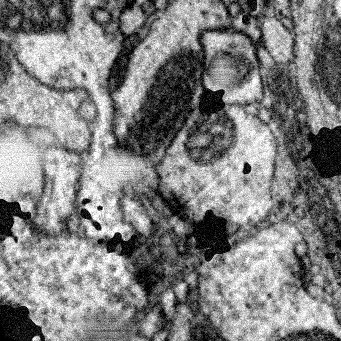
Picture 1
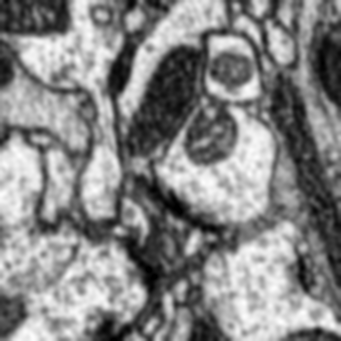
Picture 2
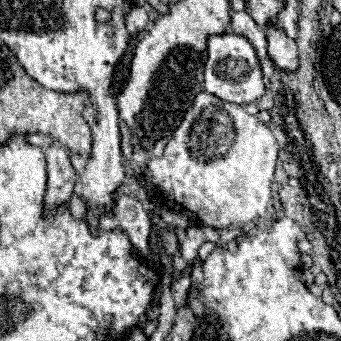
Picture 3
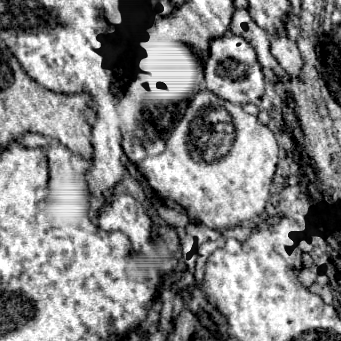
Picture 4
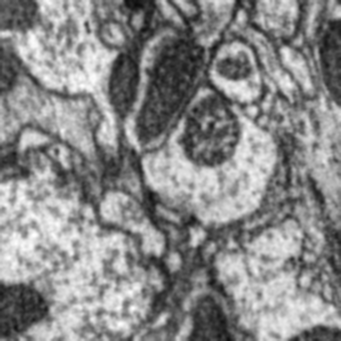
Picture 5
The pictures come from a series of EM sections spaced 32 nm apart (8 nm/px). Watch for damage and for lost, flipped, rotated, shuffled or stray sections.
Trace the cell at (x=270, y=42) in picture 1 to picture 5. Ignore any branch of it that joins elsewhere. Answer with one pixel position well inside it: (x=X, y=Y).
(x=292, y=60)

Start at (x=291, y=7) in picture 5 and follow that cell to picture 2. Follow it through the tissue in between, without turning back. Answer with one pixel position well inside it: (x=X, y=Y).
(x=256, y=2)

